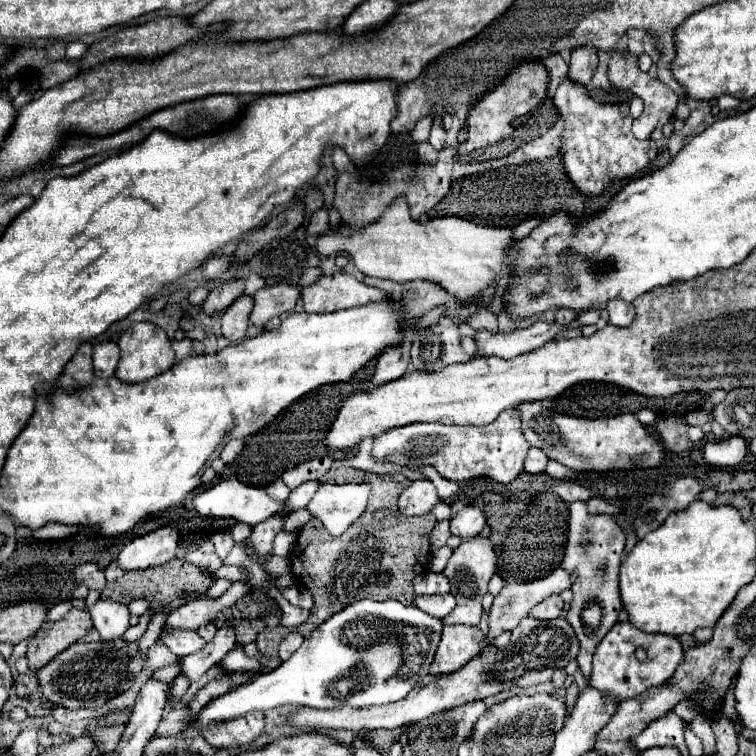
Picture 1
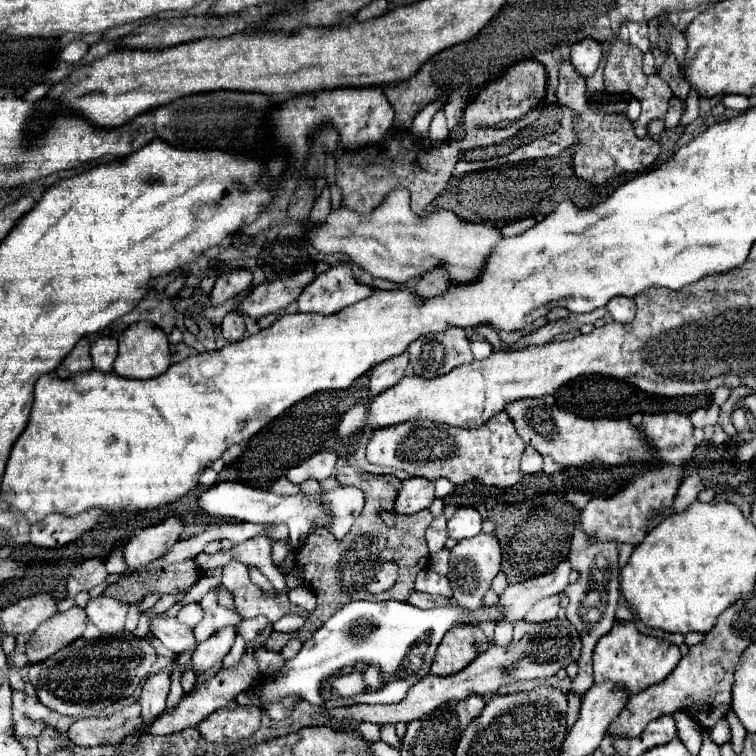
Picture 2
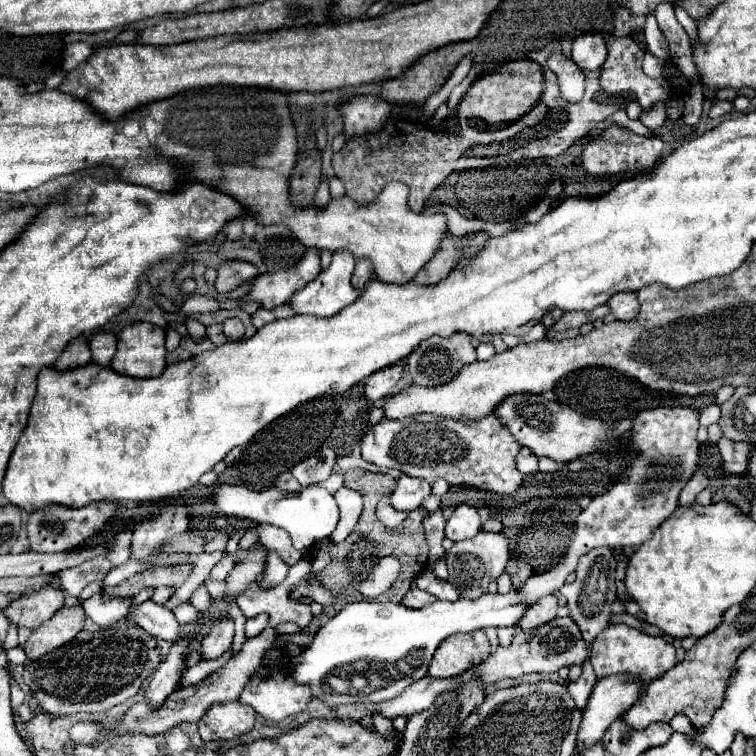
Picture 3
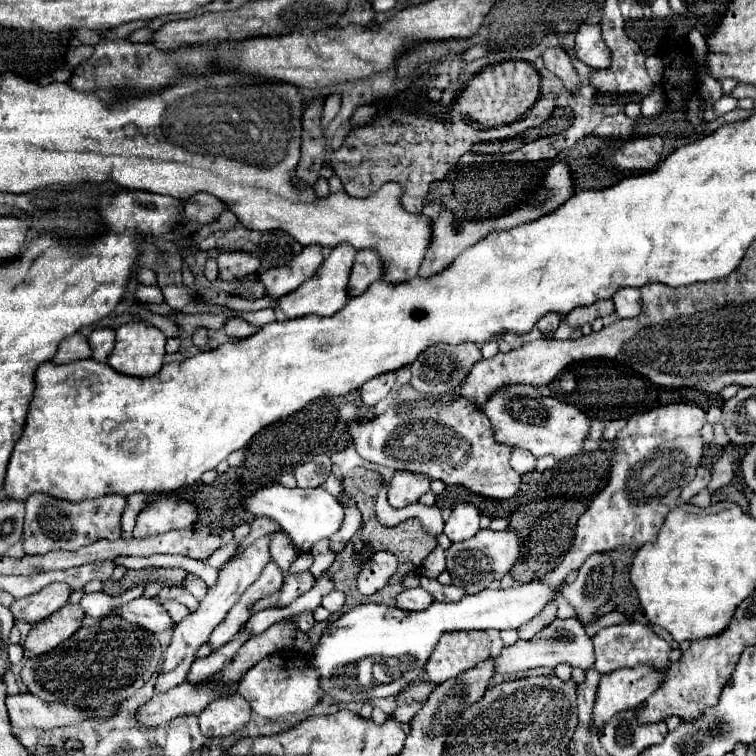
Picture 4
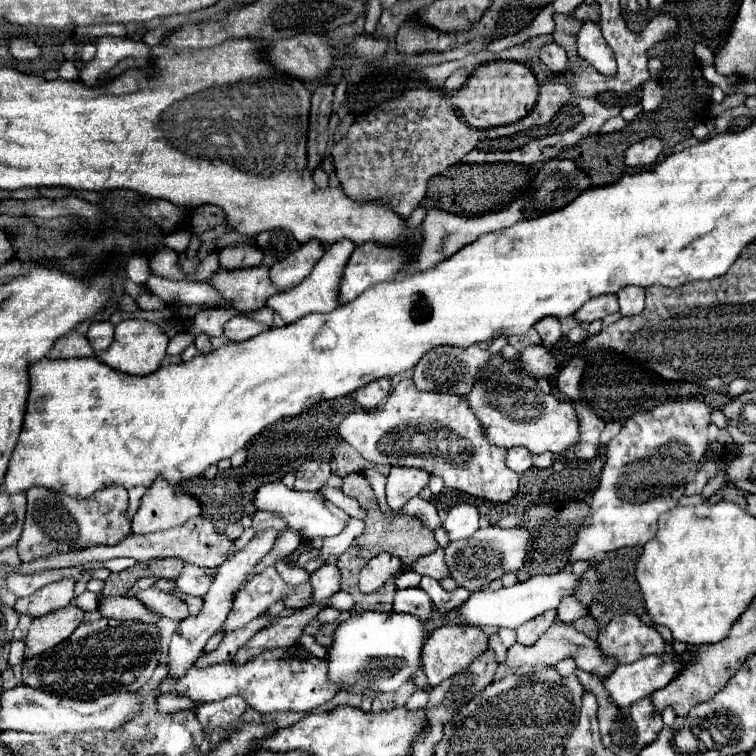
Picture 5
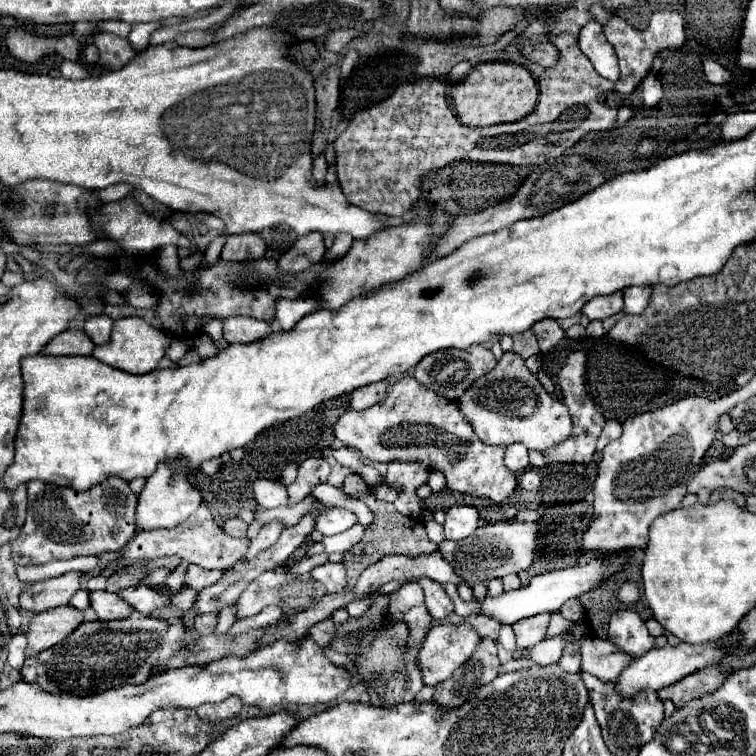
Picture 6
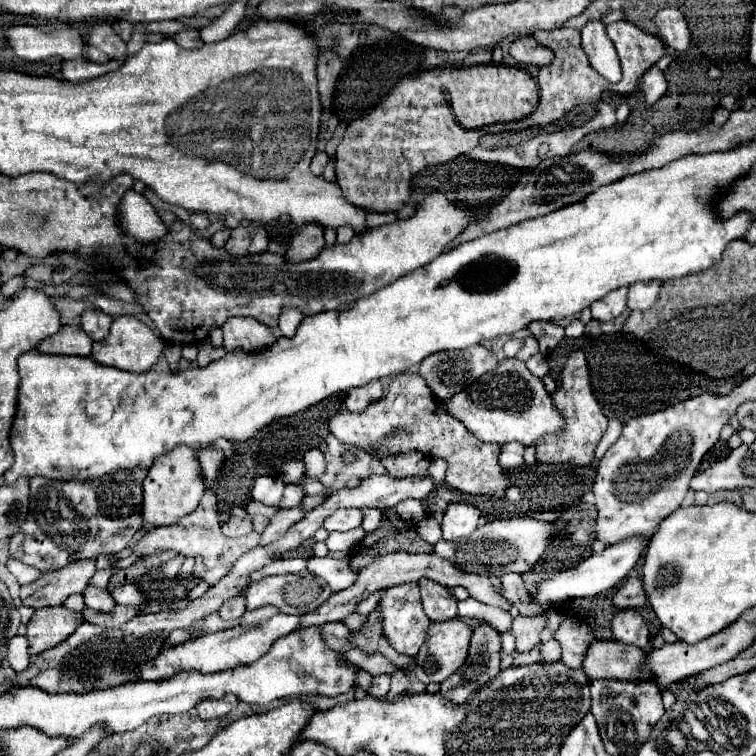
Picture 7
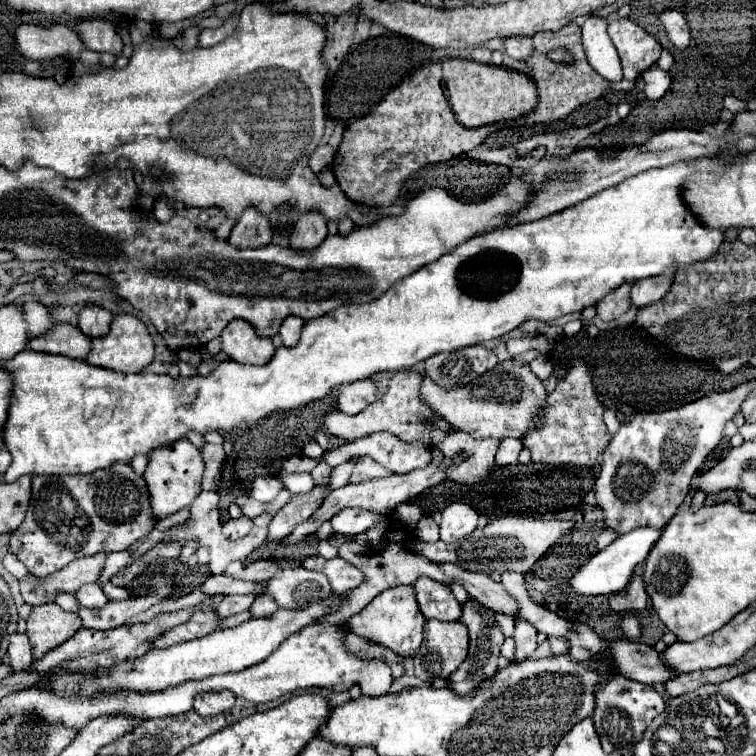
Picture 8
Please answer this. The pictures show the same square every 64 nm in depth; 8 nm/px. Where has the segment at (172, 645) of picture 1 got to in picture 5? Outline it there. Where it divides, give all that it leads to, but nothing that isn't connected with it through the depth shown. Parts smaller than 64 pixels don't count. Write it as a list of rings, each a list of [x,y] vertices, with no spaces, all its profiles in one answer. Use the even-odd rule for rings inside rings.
[[[104,596],[104,608],[100,608],[100,616],[116,620],[138,620],[150,626],[158,626],[162,618],[158,612],[150,610],[144,602],[126,596]]]

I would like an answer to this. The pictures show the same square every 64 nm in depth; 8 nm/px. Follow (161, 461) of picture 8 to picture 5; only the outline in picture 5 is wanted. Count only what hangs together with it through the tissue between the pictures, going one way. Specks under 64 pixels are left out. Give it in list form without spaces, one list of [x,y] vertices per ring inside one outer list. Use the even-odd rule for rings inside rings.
[[[156,480],[142,496],[140,510],[132,520],[134,534],[148,534],[186,524],[200,514],[200,504],[180,488],[168,488],[164,480]]]

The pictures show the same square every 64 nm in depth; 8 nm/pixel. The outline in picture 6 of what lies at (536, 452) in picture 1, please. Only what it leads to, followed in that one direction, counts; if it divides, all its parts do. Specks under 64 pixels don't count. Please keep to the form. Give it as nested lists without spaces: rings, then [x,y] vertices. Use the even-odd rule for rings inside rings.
[[[512,444],[506,448],[506,456],[504,456],[506,466],[512,472],[524,472],[530,464],[528,464],[528,450],[524,448],[524,444]]]

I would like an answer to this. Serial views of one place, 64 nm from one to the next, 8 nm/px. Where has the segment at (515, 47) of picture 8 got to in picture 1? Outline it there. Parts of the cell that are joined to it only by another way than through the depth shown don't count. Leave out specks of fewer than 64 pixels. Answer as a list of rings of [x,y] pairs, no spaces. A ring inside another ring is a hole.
[[[564,78],[562,84],[558,86],[556,94],[554,94],[554,106],[560,114],[560,118],[564,120],[564,130],[560,136],[560,148],[558,154],[562,156],[562,164],[566,168],[566,174],[570,178],[570,182],[588,198],[598,198],[602,196],[602,192],[612,184],[612,178],[628,178],[632,174],[636,174],[638,170],[642,170],[650,160],[656,158],[658,148],[654,142],[640,142],[632,136],[630,126],[632,126],[632,116],[630,116],[630,106],[628,104],[600,104],[594,102],[584,88],[576,88],[576,84],[568,84],[568,80]]]

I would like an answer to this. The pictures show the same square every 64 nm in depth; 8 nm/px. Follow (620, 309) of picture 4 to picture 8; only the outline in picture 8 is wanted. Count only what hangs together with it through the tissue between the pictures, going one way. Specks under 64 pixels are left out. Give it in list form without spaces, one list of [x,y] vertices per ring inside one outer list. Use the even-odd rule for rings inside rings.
[[[654,276],[648,280],[636,280],[632,284],[632,294],[630,294],[632,304],[636,308],[644,308],[658,302],[668,292],[672,278],[674,276]]]

